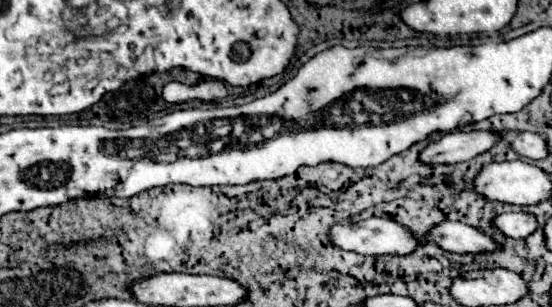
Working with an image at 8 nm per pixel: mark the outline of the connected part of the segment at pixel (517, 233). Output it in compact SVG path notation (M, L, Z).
M508 212L508 214L498 214L492 218L492 226L498 228L504 236L510 238L526 238L536 230L536 218L526 212Z

